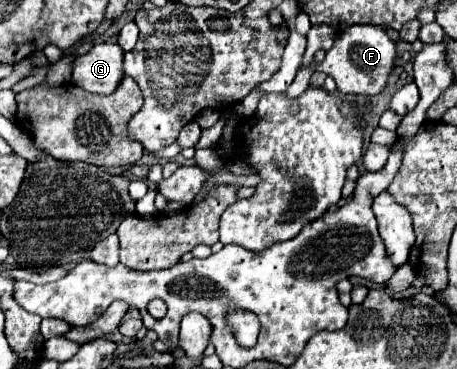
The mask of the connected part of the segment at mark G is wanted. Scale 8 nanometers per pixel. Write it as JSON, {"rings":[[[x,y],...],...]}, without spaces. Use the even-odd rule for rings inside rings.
{"rings":[[[115,43],[93,45],[73,61],[73,83],[91,93],[113,93],[123,73],[123,49]]]}

